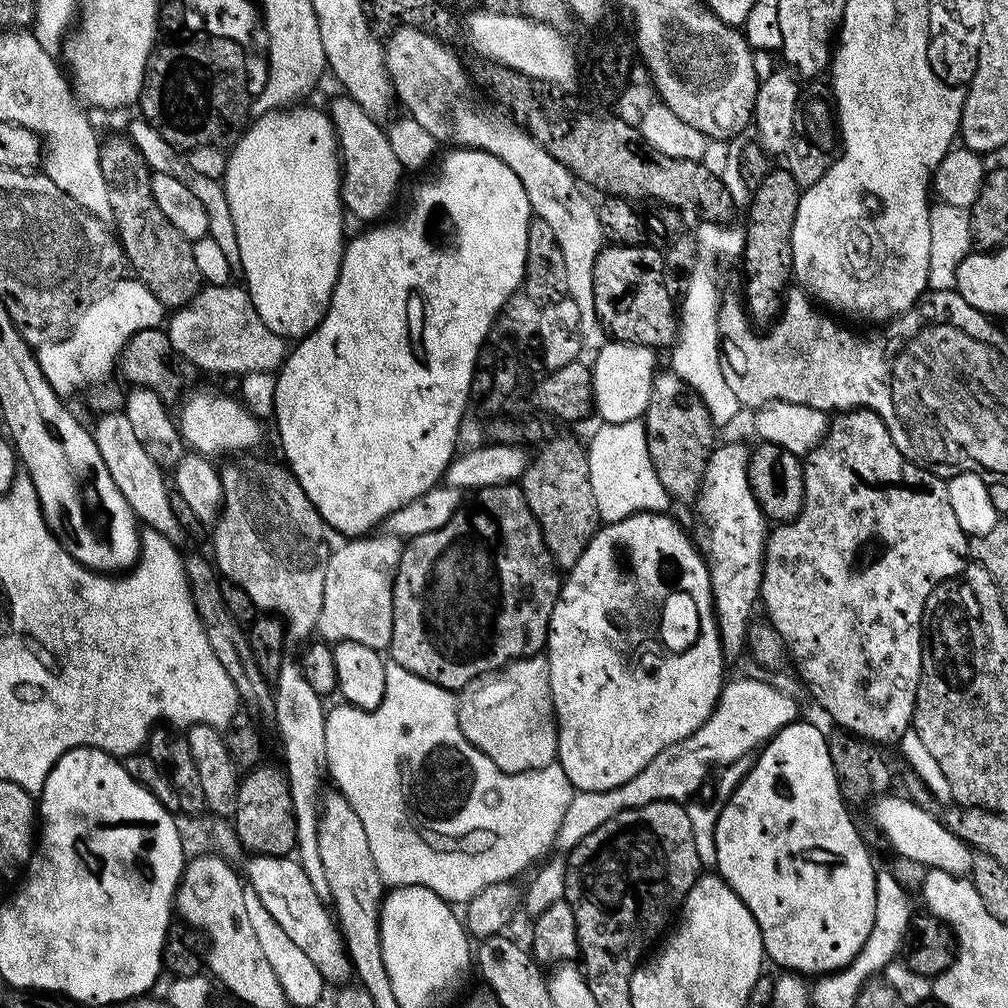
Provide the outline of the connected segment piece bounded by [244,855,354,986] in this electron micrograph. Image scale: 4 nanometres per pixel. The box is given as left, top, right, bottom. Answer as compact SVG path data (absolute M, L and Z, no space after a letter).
M257 855L248 860L244 876L253 895L259 898L276 924L294 942L294 946L298 946L298 950L302 950L302 954L306 954L306 958L310 958L310 962L318 966L318 974L322 974L322 978L329 985L340 986L351 981L354 974L339 927L323 897L317 894L310 878L306 877L299 861L293 857Z

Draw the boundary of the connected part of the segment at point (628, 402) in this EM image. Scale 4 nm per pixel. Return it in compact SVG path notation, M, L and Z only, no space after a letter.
M607 342L600 348L596 361L591 361L591 390L594 412L605 424L639 420L648 407L648 393L657 371L657 353L641 344Z

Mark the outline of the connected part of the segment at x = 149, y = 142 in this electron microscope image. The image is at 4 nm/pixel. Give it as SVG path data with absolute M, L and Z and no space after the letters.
M135 118L128 124L127 139L132 141L132 145L142 154L142 158L148 163L149 169L158 174L170 174L170 178L178 178L178 182L182 182L182 186L194 194L194 198L198 198L198 203L205 210L206 226L208 227L207 239L214 242L217 253L222 257L222 264L225 269L234 270L240 268L240 251L238 250L238 230L234 230L234 218L230 215L230 206L226 202L224 194L224 185L219 179L216 180L212 176L207 176L204 172L199 172L196 168L191 168L186 161L183 160L181 153L170 142L166 142L166 138L162 138L162 134L158 134L158 130L154 130L154 126L150 126L150 122L143 118Z

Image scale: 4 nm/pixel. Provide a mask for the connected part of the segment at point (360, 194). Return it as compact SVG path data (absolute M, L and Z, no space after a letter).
M346 94L326 108L332 119L332 128L336 131L336 147L340 153L340 198L349 213L352 212L364 222L376 222L392 208L396 195L400 192L401 166L390 150L385 129L370 118L358 102Z

